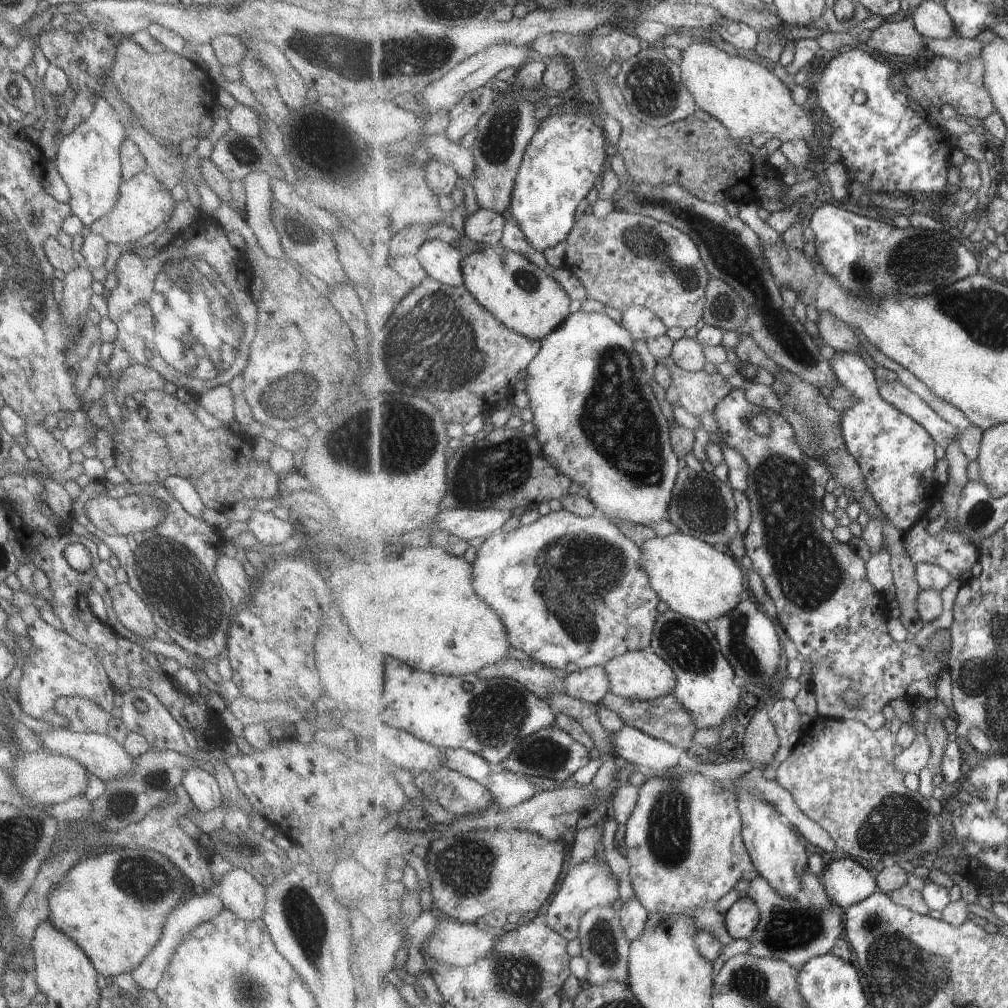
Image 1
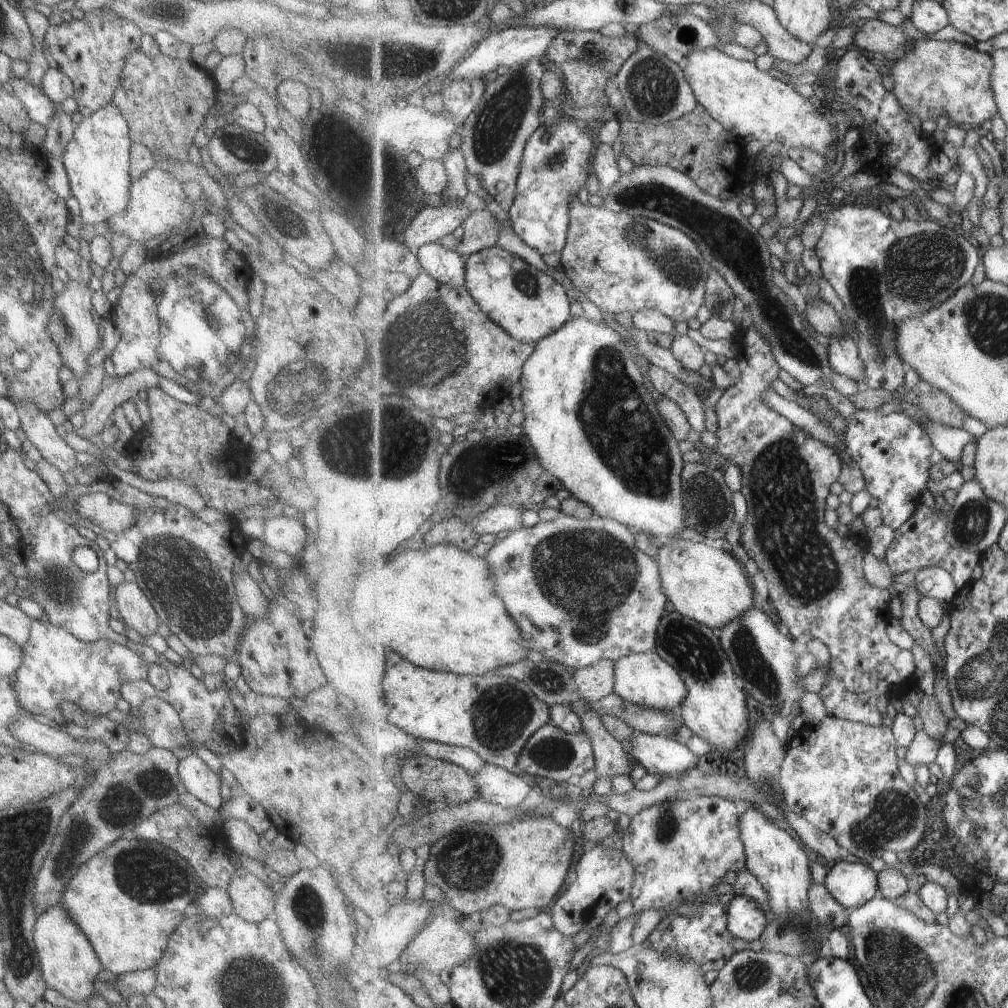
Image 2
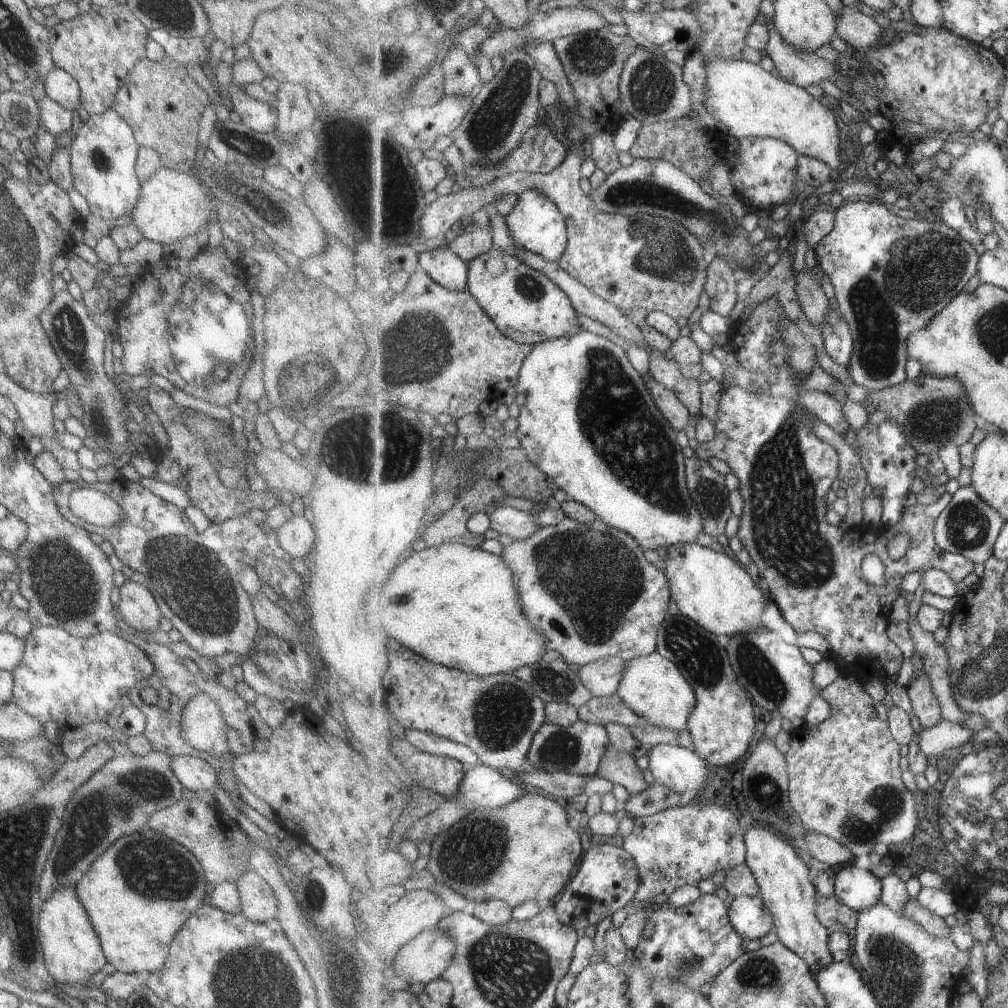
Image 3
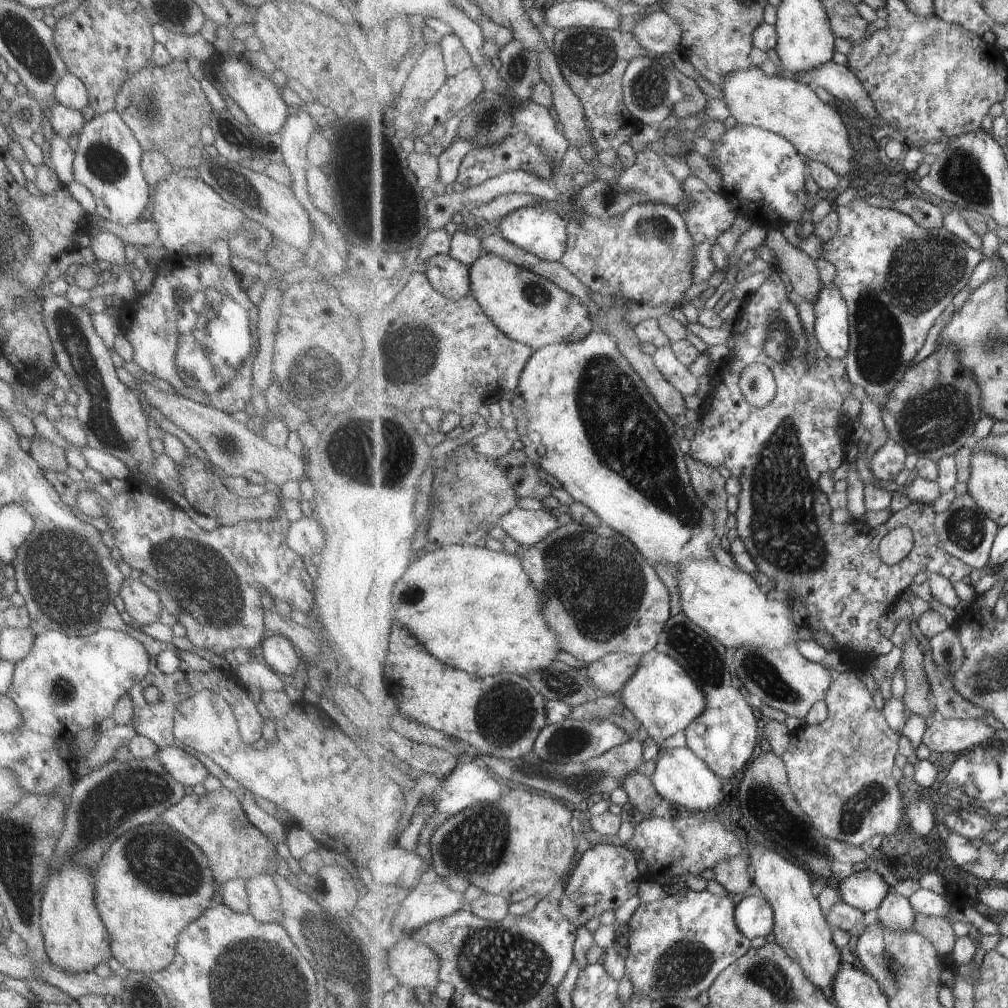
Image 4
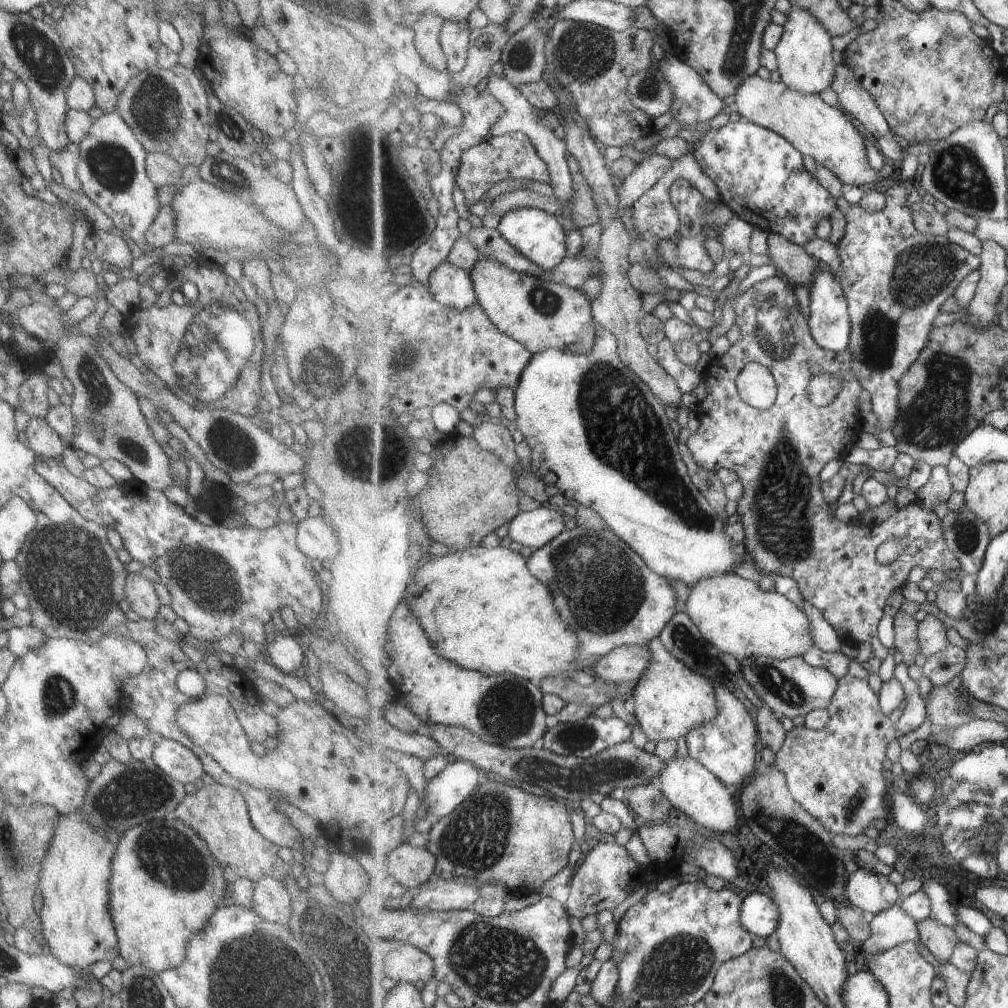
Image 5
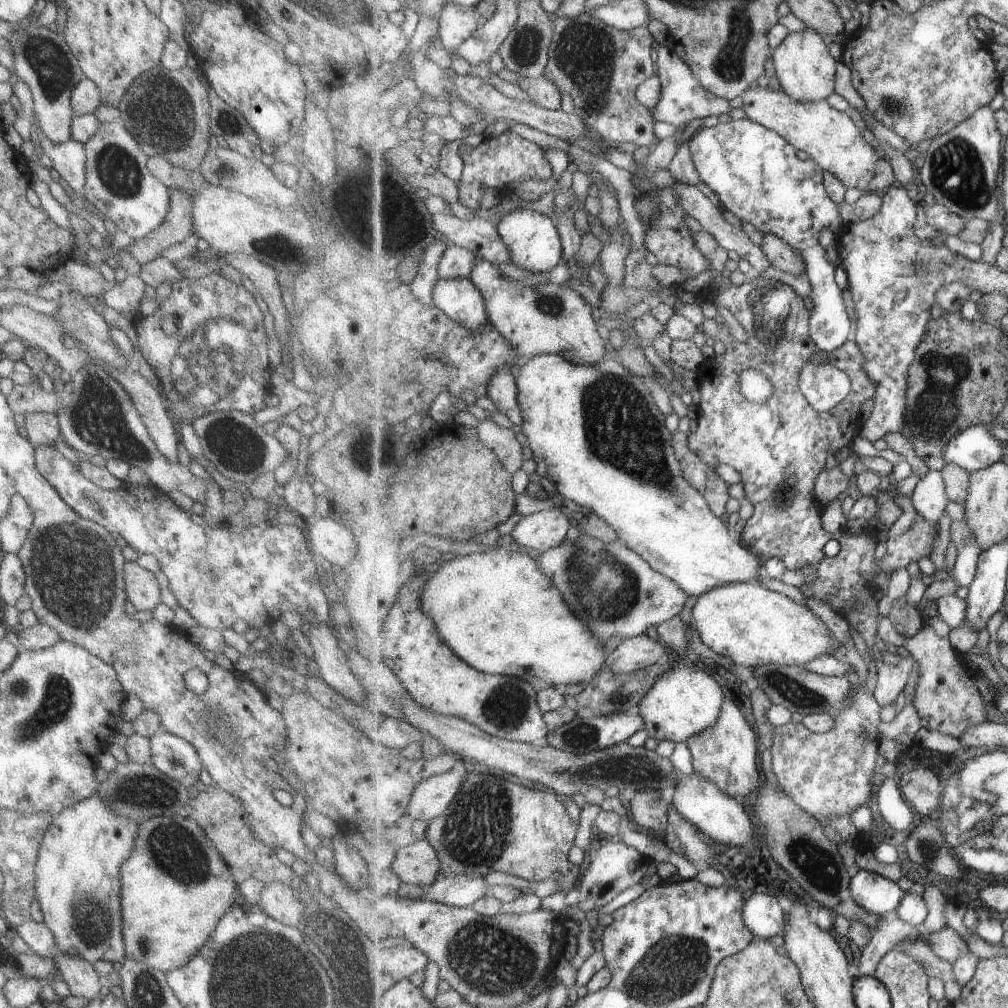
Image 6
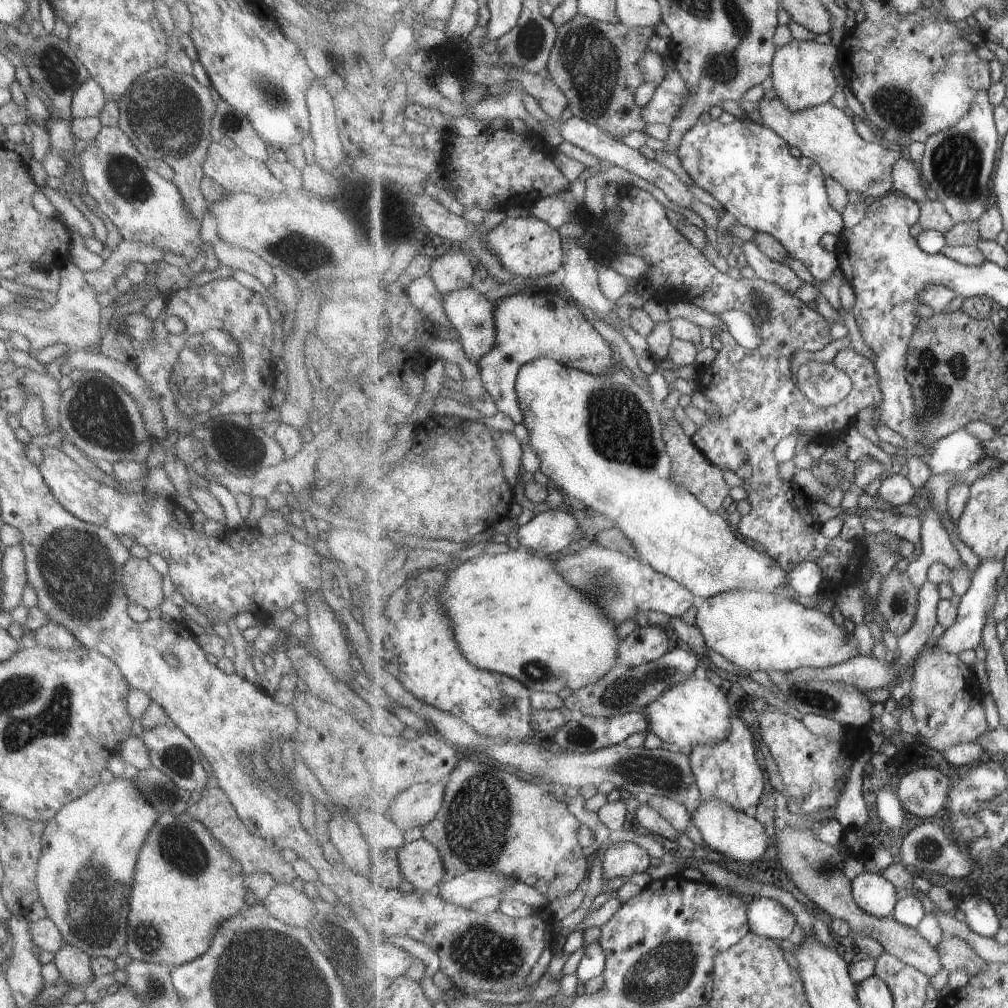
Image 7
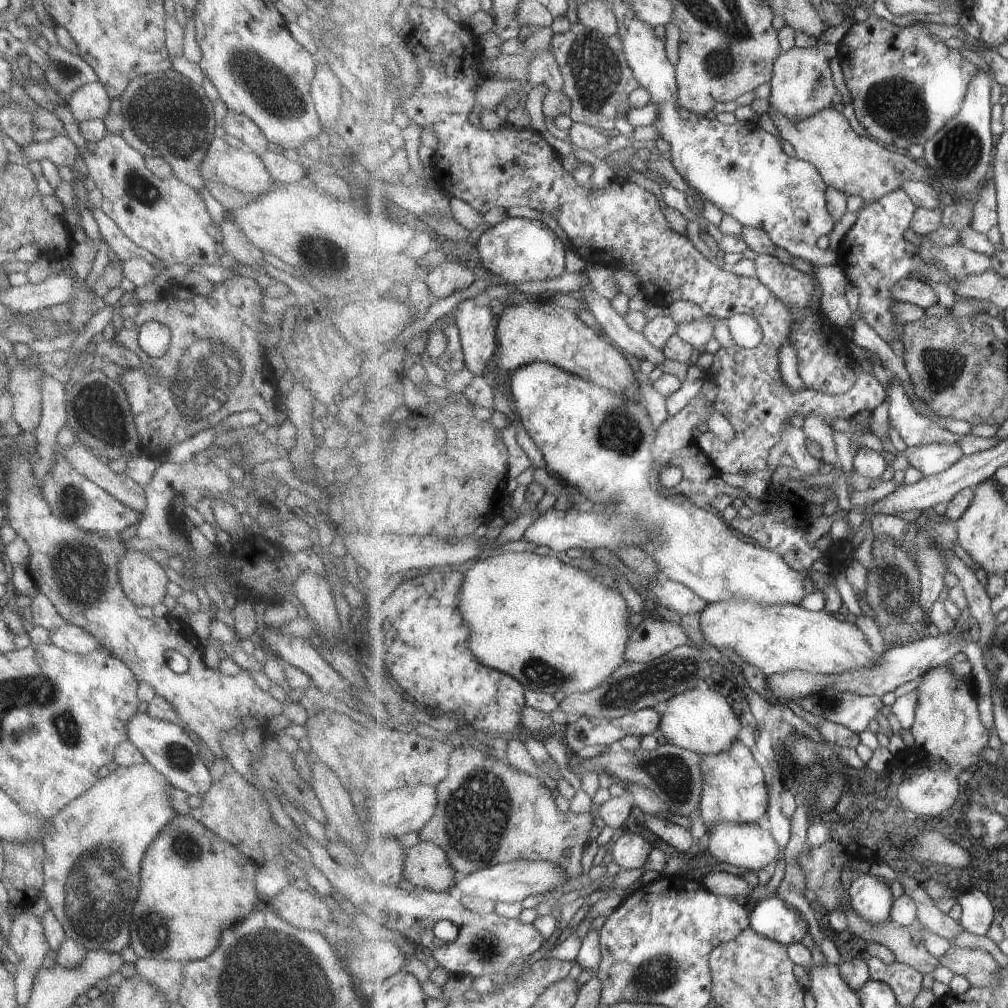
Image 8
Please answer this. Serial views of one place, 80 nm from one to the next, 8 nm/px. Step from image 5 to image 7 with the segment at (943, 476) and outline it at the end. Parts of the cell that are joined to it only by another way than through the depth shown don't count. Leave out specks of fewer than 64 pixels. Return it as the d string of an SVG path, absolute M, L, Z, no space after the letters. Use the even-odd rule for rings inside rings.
M921 499L917 507L923 508L925 513L921 524L921 555L915 560L907 572L912 576L918 592L927 580L927 572L933 562L942 562L952 572L957 571L962 566L961 556L957 548L951 542L951 537L947 536L945 528L941 526L940 512L932 506L928 499Z

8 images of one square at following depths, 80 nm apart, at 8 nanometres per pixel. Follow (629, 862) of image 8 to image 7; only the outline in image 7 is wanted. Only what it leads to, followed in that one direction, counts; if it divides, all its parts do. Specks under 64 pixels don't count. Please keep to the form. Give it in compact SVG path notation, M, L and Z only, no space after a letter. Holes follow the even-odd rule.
M621 841L612 845L604 854L603 876L608 879L608 883L603 885L603 887L606 887L606 890L609 892L621 888L625 882L621 882L619 878L631 878L631 876L635 876L635 874L639 874L643 872L643 870L647 870L650 867L650 862L651 856L649 856L649 852L647 852L643 846L635 844L635 842Z

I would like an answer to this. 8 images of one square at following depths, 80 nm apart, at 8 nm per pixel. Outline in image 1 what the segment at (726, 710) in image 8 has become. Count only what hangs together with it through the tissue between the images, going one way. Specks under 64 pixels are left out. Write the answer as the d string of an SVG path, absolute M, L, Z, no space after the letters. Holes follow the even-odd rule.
M649 649L645 651L629 651L620 657L615 657L606 665L613 694L627 697L633 700L650 701L675 694L678 685L676 672L661 655Z

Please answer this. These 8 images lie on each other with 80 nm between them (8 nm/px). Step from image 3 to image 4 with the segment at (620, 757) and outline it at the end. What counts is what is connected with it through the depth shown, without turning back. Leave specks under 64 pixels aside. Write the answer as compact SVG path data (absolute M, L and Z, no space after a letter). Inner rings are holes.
M639 771L631 773L621 788L628 795L628 800L638 817L648 819L669 812L669 806L665 798L657 792L652 776L647 777Z

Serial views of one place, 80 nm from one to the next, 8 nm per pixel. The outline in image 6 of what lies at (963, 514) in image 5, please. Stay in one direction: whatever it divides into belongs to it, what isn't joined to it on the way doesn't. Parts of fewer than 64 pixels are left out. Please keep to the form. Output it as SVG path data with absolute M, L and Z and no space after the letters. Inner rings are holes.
M966 518L960 522L953 522L950 532L949 540L957 548L957 559L950 575L958 588L969 588L974 581L983 547L975 540Z

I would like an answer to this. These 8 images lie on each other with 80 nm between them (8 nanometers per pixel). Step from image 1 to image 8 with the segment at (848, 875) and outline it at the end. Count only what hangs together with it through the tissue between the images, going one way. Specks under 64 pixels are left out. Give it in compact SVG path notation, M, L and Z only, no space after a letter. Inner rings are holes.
M869 873L858 876L852 881L849 894L853 910L871 925L891 920L896 898L893 898L893 892L884 878Z

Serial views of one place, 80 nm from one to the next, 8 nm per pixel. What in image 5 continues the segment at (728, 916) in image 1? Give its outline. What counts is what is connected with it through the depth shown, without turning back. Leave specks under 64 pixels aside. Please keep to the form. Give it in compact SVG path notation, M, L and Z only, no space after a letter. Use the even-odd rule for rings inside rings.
M744 894L742 925L754 936L774 936L780 928L780 910L771 894Z

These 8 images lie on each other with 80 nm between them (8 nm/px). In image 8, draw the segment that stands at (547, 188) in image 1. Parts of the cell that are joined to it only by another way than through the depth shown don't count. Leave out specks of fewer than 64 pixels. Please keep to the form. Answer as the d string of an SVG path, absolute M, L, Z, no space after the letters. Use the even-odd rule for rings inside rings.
M509 217L487 229L477 241L476 260L484 272L495 280L507 283L527 280L547 280L563 275L567 249L561 238L540 219Z

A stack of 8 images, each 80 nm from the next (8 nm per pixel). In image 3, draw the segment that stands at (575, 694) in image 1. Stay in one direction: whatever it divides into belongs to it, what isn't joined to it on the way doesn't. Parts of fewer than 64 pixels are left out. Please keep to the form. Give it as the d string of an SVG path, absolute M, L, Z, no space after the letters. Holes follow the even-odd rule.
M609 657L579 668L580 677L595 697L617 694L628 662L624 658Z

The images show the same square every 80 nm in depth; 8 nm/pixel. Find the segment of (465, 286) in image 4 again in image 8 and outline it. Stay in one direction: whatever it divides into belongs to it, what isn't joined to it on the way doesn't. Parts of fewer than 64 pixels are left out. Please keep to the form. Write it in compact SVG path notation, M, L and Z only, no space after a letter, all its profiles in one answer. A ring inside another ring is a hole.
M468 299L460 304L459 309L455 313L455 322L459 328L459 336L461 345L464 350L464 359L466 367L475 376L485 377L484 371L495 354L498 342L498 325L495 324L495 316L498 317L498 309L489 308L489 305L482 307L481 304L477 305L476 302Z

